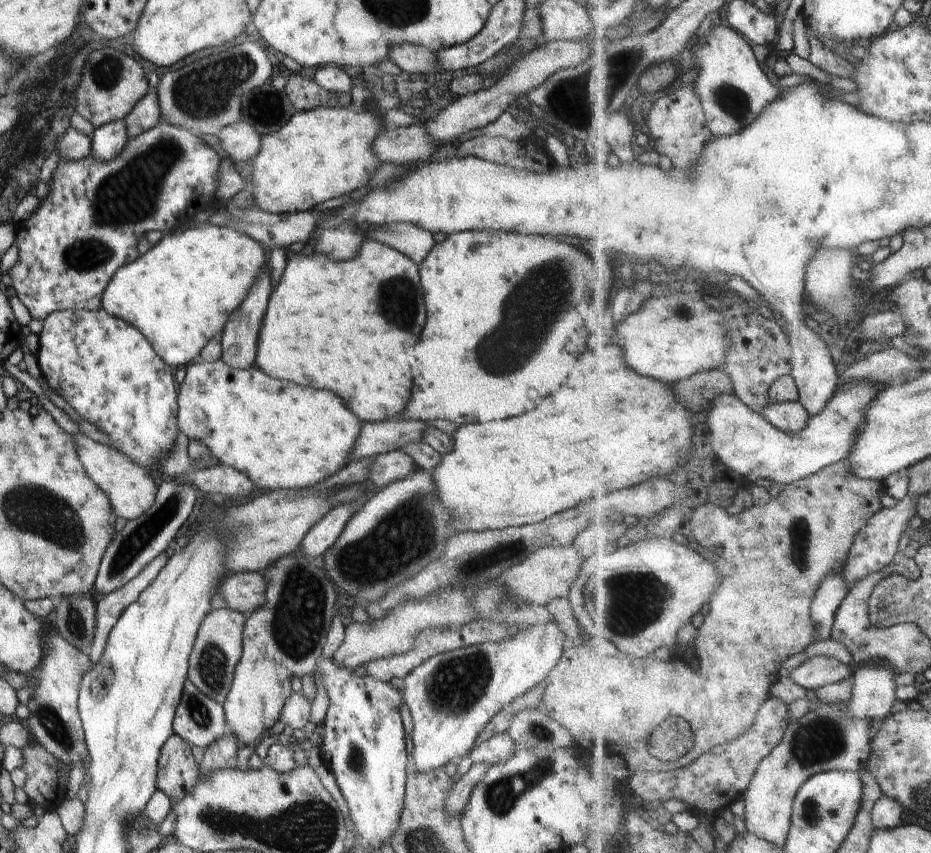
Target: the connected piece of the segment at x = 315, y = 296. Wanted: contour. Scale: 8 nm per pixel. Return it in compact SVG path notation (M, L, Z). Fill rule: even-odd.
M372 238L366 239L362 243L359 253L349 261L333 261L327 256L314 252L306 257L296 256L291 251L289 251L289 254L290 256L288 256L282 278L267 302L265 317L259 332L257 355L255 358L256 366L268 376L276 376L277 379L288 380L288 382L300 384L304 388L310 386L310 388L326 388L326 390L336 392L360 421L373 423L400 418L407 407L408 401L412 400L412 388L416 388L416 380L414 380L414 374L412 374L412 364L414 364L412 358L414 358L414 348L422 342L422 330L424 330L424 324L426 324L424 322L426 310L424 310L424 300L422 300L419 265L404 253L398 252L398 250L390 248Z

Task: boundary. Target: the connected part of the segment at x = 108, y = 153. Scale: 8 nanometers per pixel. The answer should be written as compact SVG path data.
M123 120L108 123L97 128L92 134L89 156L93 159L111 161L125 147L127 140L127 132Z

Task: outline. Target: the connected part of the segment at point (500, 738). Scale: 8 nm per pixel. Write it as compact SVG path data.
M498 733L491 736L488 740L478 743L469 754L474 763L488 763L494 765L503 763L512 755L515 755L517 748L510 735L506 733Z

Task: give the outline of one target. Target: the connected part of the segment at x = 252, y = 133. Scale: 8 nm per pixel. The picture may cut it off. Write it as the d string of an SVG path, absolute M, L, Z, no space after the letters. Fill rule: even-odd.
M235 122L217 133L222 148L233 163L246 162L260 152L261 136L247 122Z

